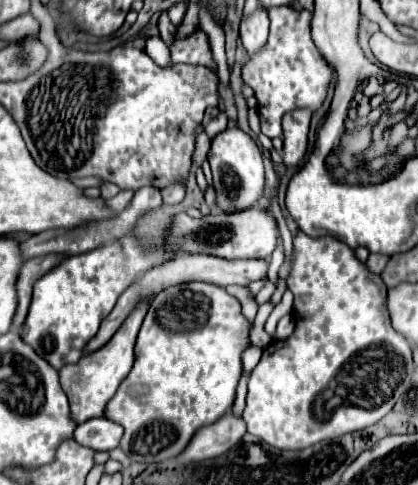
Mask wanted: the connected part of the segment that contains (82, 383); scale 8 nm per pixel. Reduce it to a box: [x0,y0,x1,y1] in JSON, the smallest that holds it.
[59,302,149,424]

